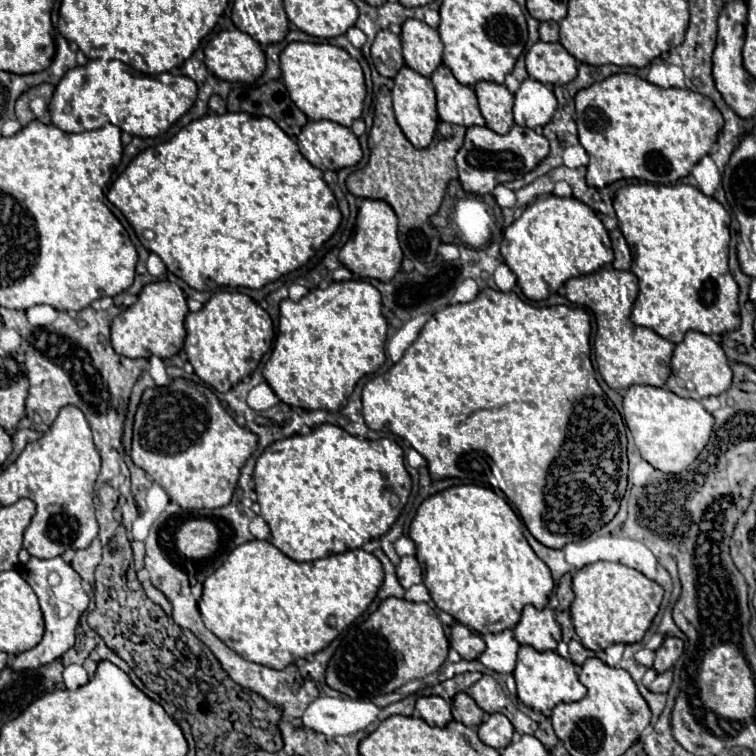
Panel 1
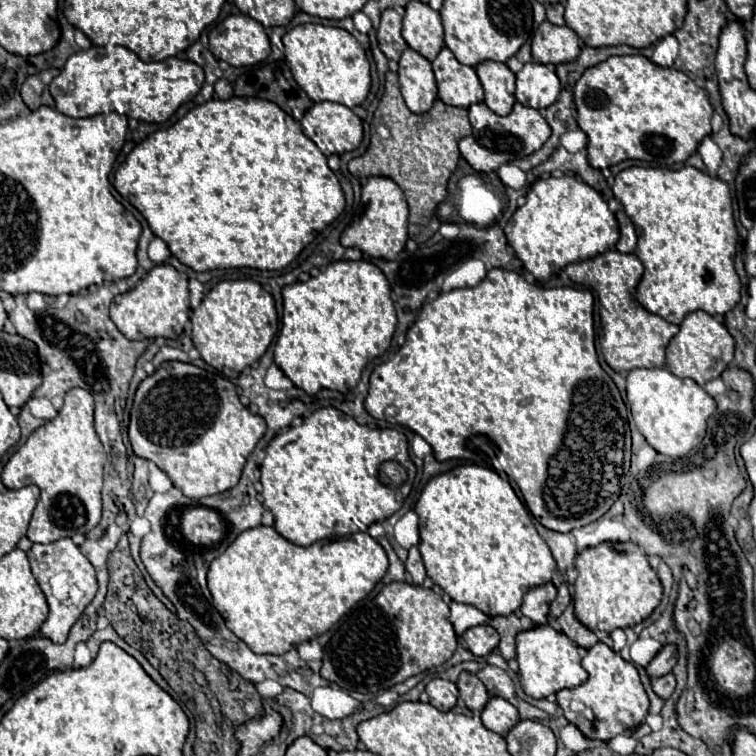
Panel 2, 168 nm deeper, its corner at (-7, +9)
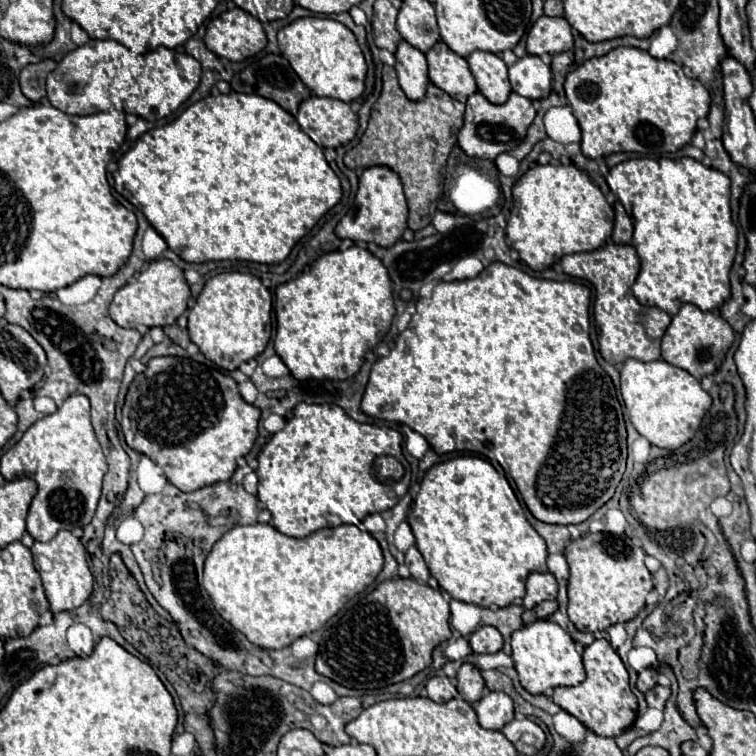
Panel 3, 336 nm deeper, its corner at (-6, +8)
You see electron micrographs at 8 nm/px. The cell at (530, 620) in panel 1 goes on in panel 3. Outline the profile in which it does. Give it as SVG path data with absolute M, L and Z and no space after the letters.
M532 572L526 580L526 596L524 596L524 608L532 610L536 604L544 602L544 600L556 600L558 596L558 584L556 578L548 572L548 574L540 574L540 572Z

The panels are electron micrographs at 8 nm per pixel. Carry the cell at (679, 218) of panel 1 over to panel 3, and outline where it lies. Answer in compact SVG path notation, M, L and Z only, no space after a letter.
M636 158L614 166L606 180L622 206L634 218L632 246L636 248L642 264L632 286L636 300L642 306L656 306L668 316L674 316L686 302L696 304L700 310L718 310L730 298L728 274L736 256L738 240L738 230L730 216L730 178L692 158Z

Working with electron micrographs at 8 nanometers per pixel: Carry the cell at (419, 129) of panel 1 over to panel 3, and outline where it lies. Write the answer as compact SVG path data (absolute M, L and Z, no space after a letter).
M404 40L398 44L398 50L394 56L396 56L394 68L396 68L398 82L400 82L400 88L404 90L406 98L412 102L422 100L422 96L426 94L426 88L430 84L426 56Z

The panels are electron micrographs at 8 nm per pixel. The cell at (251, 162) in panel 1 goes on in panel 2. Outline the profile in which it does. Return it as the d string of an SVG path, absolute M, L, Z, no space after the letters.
M231 97L231 99L211 99L203 105L197 105L191 109L183 119L179 119L169 129L159 129L145 137L121 163L121 167L115 171L115 189L123 199L127 199L139 213L147 219L151 231L161 237L171 253L191 267L193 271L211 271L211 269L227 269L227 267L253 267L253 269L283 269L287 267L305 245L309 245L315 239L317 231L323 231L331 221L339 217L339 213L345 209L345 197L343 189L339 185L339 179L327 165L327 157L319 151L319 147L303 133L299 121L295 121L291 115L287 115L279 105L267 99L259 97Z

